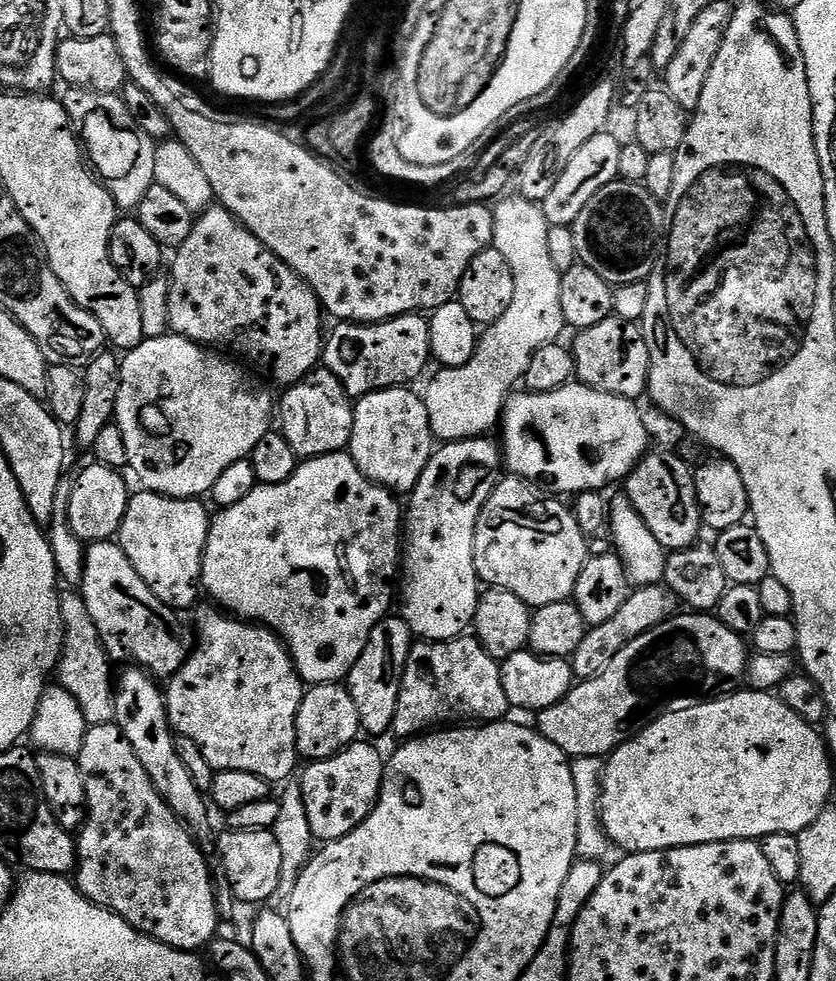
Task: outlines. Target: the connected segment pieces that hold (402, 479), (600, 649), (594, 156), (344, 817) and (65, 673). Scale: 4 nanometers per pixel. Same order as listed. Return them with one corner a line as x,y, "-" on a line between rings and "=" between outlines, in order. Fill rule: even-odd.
408,386
387,388
359,397
354,404
354,430
347,451
368,480
393,494
411,493
434,451
434,437
423,395
=
663,583
637,587
629,595
622,610
618,610
618,614
610,618
610,622
602,622
602,626
589,627
588,632
582,638
582,646
578,646
578,650
570,657
573,677
577,681
598,678
598,674
602,674
602,670
606,670
606,666
614,662
614,654
618,654
618,650
630,646
634,638
646,634
646,630
658,626
673,615
672,604
674,605
674,597
=
605,130
594,134
590,142
585,142
582,147
574,153
574,158
570,158
570,163
566,165
566,170
558,177
558,183
546,194
542,201
542,207
549,225
551,226
571,226
578,214
582,214
582,209
586,207
586,202
602,190
602,186
610,186
618,178
618,165
622,155
622,140
612,133
612,130
=
353,742
325,760
313,760
307,765
304,778
299,779
307,821
313,837
320,842
346,838
370,813
380,797
384,781
385,757
372,744
=
64,591
59,593
60,613
64,623
64,649
60,651
58,684
80,704
89,725
111,724
116,718
113,661
104,648
98,626
94,626
94,618
90,618
90,610
86,610
86,602
80,597
79,591

